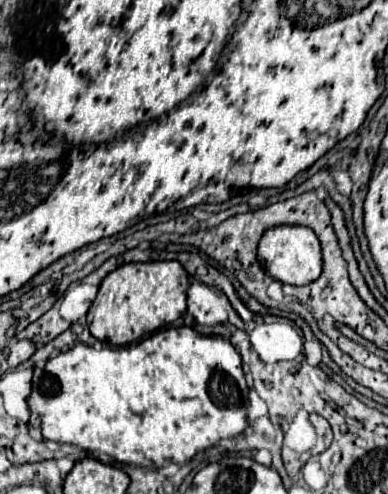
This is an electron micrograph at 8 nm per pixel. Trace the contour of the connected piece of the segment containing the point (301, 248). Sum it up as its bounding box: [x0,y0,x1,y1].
[258,226,322,286]

